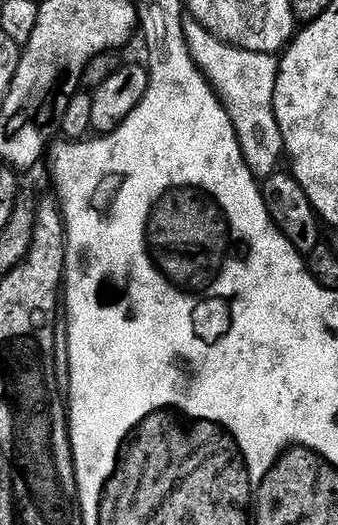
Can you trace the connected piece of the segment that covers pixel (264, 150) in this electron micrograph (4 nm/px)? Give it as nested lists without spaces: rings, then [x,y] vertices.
[[[191,19],[184,23],[184,40],[196,67],[204,74],[217,97],[230,115],[244,162],[253,177],[263,179],[281,168],[280,157],[285,156],[282,131],[274,111],[274,87],[278,72],[278,61],[273,54],[255,53],[239,49],[221,41],[208,29]]]

